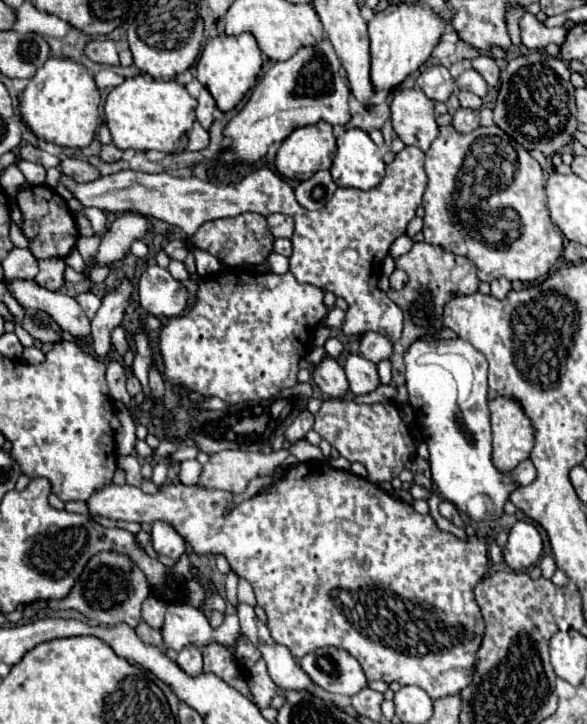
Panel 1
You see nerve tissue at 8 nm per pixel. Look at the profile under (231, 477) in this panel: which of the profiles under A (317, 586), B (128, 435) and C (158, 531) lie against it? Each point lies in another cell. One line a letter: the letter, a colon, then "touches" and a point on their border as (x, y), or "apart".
A: touches (215, 489)
B: apart
C: apart

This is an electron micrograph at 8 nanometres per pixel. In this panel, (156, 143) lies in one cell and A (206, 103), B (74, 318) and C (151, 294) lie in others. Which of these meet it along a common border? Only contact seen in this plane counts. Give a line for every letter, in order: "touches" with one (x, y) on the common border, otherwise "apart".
A: touches (195, 110)
B: apart
C: apart

